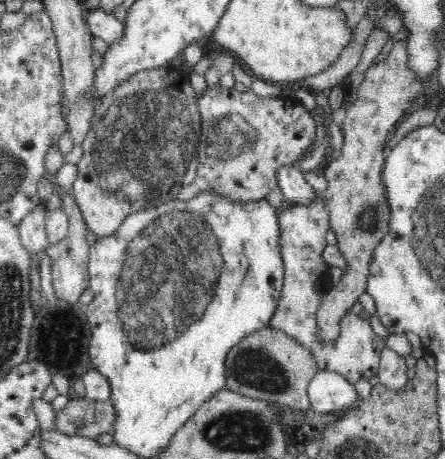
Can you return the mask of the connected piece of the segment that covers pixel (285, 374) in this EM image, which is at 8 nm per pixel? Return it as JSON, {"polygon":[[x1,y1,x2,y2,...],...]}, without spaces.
{"polygon":[[268,326,245,336,237,346,233,346,225,356,225,368,229,390,257,400,279,402,297,410,310,408,307,388,321,369,310,350,280,329]]}

